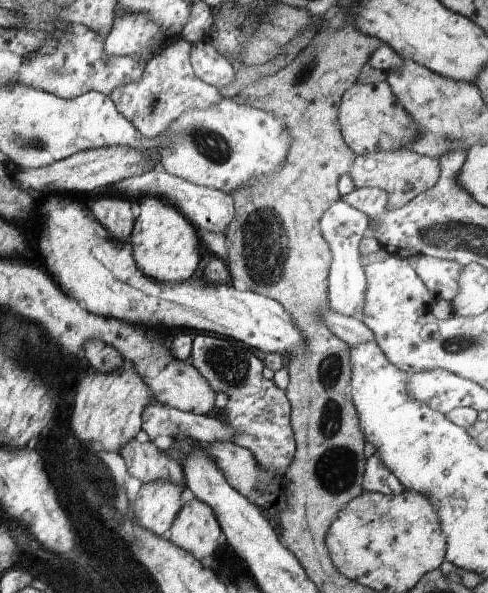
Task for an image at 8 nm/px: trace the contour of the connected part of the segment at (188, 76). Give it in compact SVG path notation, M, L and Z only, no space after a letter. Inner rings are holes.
M174 39L160 54L149 60L139 83L115 89L110 94L119 114L131 121L131 124L147 138L155 138L167 131L169 125L187 109L203 110L217 104L223 98L218 88L208 85L194 73L190 50L190 44L185 39Z

